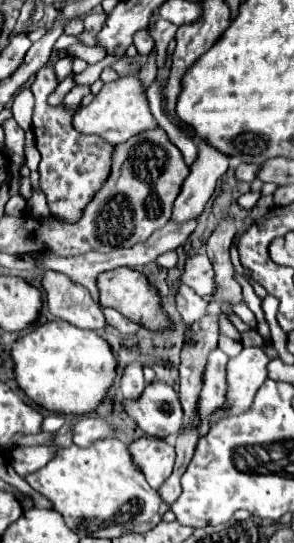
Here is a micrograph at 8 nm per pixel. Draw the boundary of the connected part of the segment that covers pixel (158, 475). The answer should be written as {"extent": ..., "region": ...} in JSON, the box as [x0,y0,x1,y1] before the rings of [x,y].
{"extent":[129,438,175,490],"region":[[[139,438],[131,442],[129,454],[155,490],[159,490],[159,486],[169,478],[175,464],[175,448],[159,438]]]}

